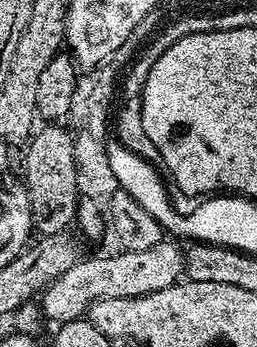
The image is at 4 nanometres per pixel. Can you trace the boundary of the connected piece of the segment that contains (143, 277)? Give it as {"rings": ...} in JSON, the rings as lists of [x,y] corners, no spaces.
{"rings":[[[163,239],[156,245],[143,251],[115,251],[112,255],[98,255],[88,259],[81,258],[71,266],[66,273],[62,273],[48,285],[41,294],[40,304],[43,314],[54,323],[68,322],[81,318],[88,310],[88,306],[94,300],[102,297],[128,297],[145,295],[148,292],[156,292],[158,289],[166,289],[177,282],[184,272],[183,248],[178,247],[172,239]]]}

